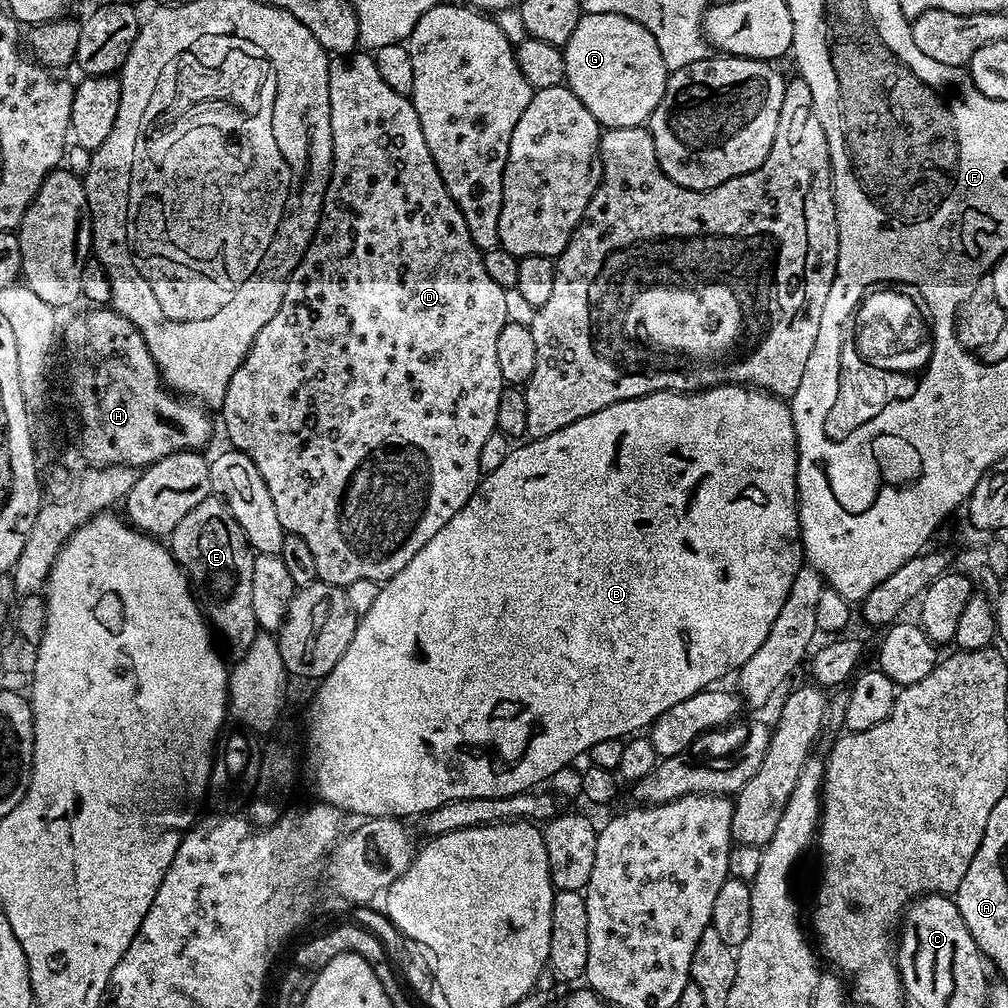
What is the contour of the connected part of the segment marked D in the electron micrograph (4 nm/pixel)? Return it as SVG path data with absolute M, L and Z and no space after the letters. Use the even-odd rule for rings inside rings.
M364 50L347 52L345 56L333 55L328 61L328 81L330 82L330 134L332 135L332 177L328 179L328 189L324 195L324 205L320 211L320 221L316 227L316 232L312 240L308 243L308 248L304 252L304 257L298 262L296 269L290 274L290 278L284 286L282 294L282 306L278 306L278 314L258 330L258 338L250 346L244 361L234 370L234 376L230 378L230 384L226 386L222 413L224 412L224 428L228 431L228 440L233 449L238 452L244 452L258 466L258 474L262 474L262 482L266 482L266 490L270 490L270 498L274 502L274 510L278 514L278 522L282 522L285 533L289 536L302 538L306 546L310 546L310 554L314 554L314 566L316 567L317 577L323 583L335 584L337 586L347 586L350 582L358 582L358 578L370 578L377 582L389 580L398 570L462 510L462 506L474 494L476 485L482 479L480 471L480 455L482 454L482 445L490 434L497 431L496 419L498 418L498 398L502 390L506 387L502 378L502 370L498 370L498 334L502 332L502 326L509 323L508 316L508 296L509 293L498 282L493 282L486 275L486 266L481 249L477 248L474 238L470 238L470 230L466 230L466 218L462 218L462 210L450 198L442 178L438 174L438 166L434 166L434 158L430 154L430 146L426 146L426 138L422 134L422 126L418 122L418 114L414 110L409 97L398 94L382 82L382 74L378 74L375 55L369 54Z

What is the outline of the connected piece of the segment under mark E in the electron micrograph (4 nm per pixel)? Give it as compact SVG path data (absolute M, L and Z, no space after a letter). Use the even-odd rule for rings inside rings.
M209 494L178 522L170 537L170 551L184 569L209 625L218 636L220 631L221 638L230 647L248 648L258 633L254 606L250 606L254 549L219 496Z

